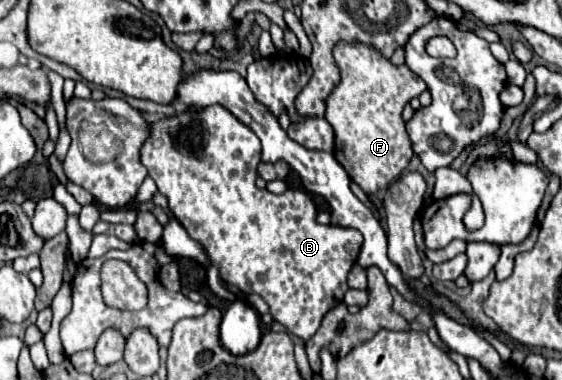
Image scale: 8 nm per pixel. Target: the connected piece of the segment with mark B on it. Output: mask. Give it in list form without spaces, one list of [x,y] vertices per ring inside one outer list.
[[[223,106],[185,110],[177,116],[153,122],[149,128],[151,136],[141,148],[141,162],[155,180],[159,192],[167,198],[171,214],[181,222],[187,234],[203,246],[211,264],[219,270],[221,280],[241,292],[259,294],[269,304],[271,316],[291,334],[307,342],[321,326],[325,312],[341,304],[349,290],[347,274],[361,250],[361,232],[355,228],[319,224],[315,220],[317,208],[303,190],[287,190],[279,196],[269,190],[259,190],[255,180],[261,142],[251,128]]]

